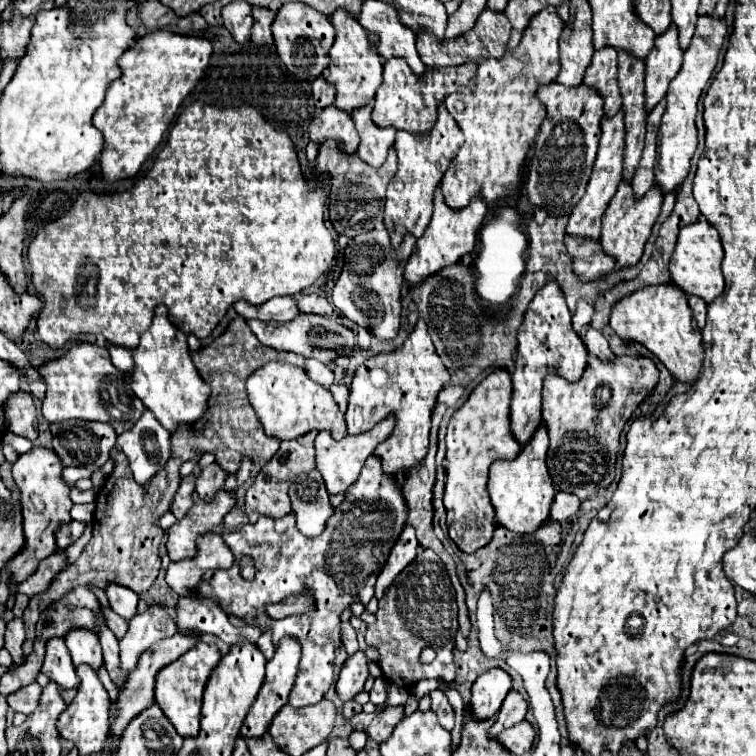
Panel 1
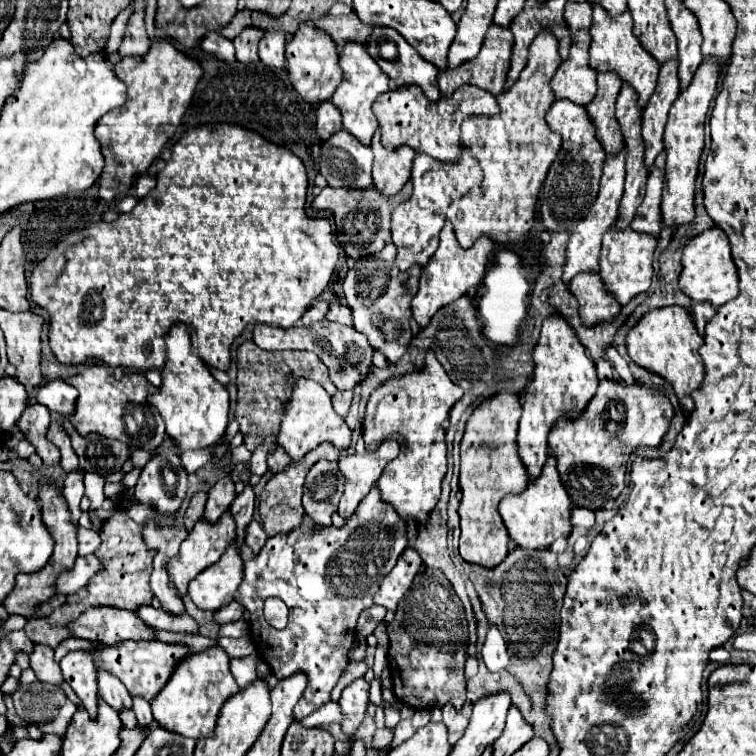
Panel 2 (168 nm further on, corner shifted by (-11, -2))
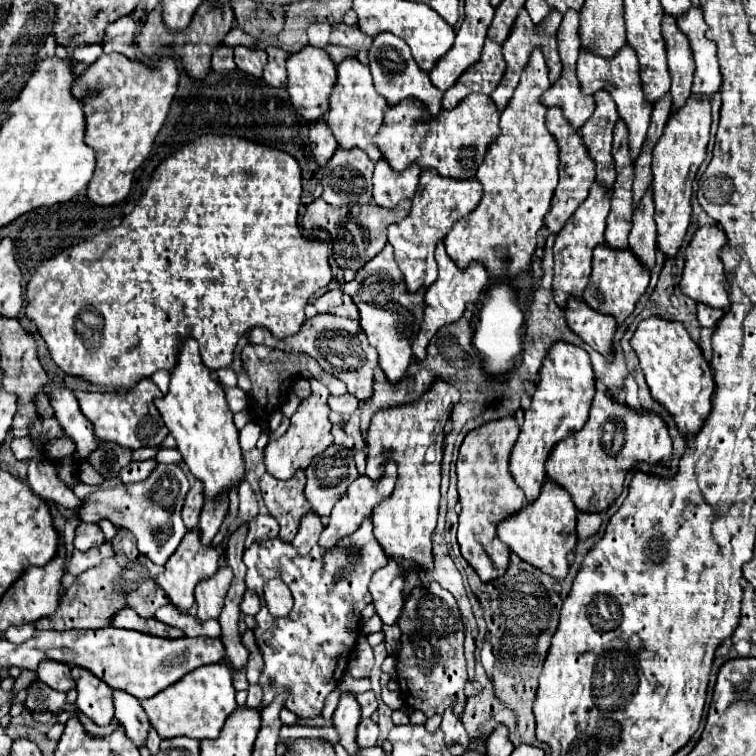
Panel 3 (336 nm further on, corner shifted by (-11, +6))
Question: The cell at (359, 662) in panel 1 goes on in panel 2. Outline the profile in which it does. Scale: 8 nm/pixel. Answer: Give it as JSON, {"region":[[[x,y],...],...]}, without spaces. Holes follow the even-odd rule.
{"region":[[[356,679],[352,685],[348,685],[338,701],[340,711],[342,711],[342,733],[348,735],[350,743],[354,743],[354,735],[356,729],[360,727],[360,723],[364,721],[366,715],[366,707],[368,707],[368,689],[370,685],[366,683],[366,679]]]}

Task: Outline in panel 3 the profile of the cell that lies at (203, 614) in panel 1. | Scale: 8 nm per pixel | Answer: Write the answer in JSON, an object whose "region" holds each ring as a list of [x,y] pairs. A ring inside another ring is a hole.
{"region":[[[248,589],[248,591],[244,593],[242,603],[240,603],[240,611],[242,611],[244,615],[256,615],[258,609],[260,609],[260,599],[258,599],[256,593],[252,593],[252,591]]]}

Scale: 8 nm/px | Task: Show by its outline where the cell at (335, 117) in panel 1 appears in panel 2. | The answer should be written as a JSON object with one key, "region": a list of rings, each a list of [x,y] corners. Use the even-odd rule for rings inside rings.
{"region":[[[344,129],[324,141],[320,153],[320,173],[326,177],[328,187],[372,187],[372,149],[356,141],[356,137]]]}

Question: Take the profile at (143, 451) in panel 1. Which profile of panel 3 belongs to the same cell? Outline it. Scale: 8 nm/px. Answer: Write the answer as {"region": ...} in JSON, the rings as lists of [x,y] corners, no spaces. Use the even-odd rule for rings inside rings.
{"region":[[[158,463],[150,473],[150,477],[142,483],[120,485],[86,497],[80,509],[80,517],[82,521],[88,523],[110,519],[116,527],[132,531],[132,535],[138,541],[138,549],[146,553],[154,563],[164,565],[188,531],[182,521],[182,505],[188,489],[190,489],[188,479],[176,463]]]}

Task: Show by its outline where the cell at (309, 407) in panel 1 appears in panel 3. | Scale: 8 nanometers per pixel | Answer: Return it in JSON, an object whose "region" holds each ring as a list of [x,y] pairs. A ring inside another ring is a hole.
{"region":[[[310,379],[310,387],[312,387],[312,393],[310,393],[310,397],[306,397],[306,399],[300,401],[300,407],[290,417],[288,431],[280,439],[270,441],[266,445],[266,449],[264,449],[266,471],[272,473],[272,475],[276,475],[278,479],[288,479],[298,469],[306,469],[306,465],[312,461],[312,457],[318,455],[318,453],[322,453],[322,451],[326,451],[326,447],[330,447],[332,441],[334,441],[334,437],[330,433],[332,423],[328,419],[328,415],[330,415],[330,407],[328,407],[330,391],[328,391],[326,385],[322,385],[316,379]]]}

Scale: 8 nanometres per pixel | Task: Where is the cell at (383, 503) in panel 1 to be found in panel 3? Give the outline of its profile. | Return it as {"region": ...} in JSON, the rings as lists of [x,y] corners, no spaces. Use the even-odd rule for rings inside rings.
{"region":[[[310,511],[302,517],[300,529],[298,529],[294,541],[288,543],[288,541],[282,541],[280,537],[274,537],[274,539],[252,543],[244,551],[244,563],[248,567],[248,571],[246,571],[248,589],[262,595],[262,587],[266,581],[282,579],[290,587],[292,597],[294,597],[294,609],[284,619],[274,619],[274,617],[270,617],[270,613],[264,613],[264,601],[262,601],[262,609],[254,615],[254,619],[256,619],[254,637],[264,655],[264,661],[266,661],[266,667],[260,675],[260,685],[264,689],[262,705],[270,705],[272,699],[280,691],[288,689],[290,695],[286,699],[286,707],[292,713],[296,713],[298,717],[318,717],[322,713],[324,699],[332,693],[332,689],[338,685],[338,681],[346,673],[346,665],[350,661],[356,639],[360,635],[360,611],[372,601],[370,591],[368,591],[370,579],[378,569],[382,569],[388,563],[388,555],[382,549],[382,545],[376,541],[372,529],[374,529],[374,525],[372,525],[372,519],[368,517],[362,521],[360,529],[356,533],[352,533],[350,537],[344,537],[340,541],[340,545],[336,545],[332,549],[324,549],[318,543],[320,533],[324,531],[324,525],[322,525],[320,517]]]}

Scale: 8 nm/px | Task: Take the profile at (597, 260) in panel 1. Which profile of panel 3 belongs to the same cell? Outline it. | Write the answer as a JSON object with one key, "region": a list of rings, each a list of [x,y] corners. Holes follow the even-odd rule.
{"region":[[[570,297],[566,303],[566,321],[590,347],[600,351],[606,359],[612,359],[612,337],[616,331],[616,319],[612,315],[604,315],[586,301]]]}

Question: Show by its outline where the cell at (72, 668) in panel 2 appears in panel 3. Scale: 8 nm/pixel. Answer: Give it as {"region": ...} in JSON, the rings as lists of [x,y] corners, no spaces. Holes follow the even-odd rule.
{"region":[[[78,665],[72,667],[72,677],[78,689],[78,709],[96,725],[108,725],[114,719],[112,689],[104,685],[104,681],[100,681],[94,673]]]}

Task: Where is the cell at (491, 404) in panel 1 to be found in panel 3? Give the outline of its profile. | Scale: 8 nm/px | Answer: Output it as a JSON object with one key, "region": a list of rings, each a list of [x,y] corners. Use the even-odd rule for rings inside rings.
{"region":[[[508,415],[496,421],[488,421],[478,429],[472,429],[458,453],[456,473],[458,473],[458,495],[460,495],[460,525],[458,543],[462,557],[476,569],[482,581],[492,581],[500,577],[508,567],[510,549],[496,535],[496,525],[506,517],[526,505],[524,491],[516,485],[510,473],[510,451],[518,437],[516,417]]]}

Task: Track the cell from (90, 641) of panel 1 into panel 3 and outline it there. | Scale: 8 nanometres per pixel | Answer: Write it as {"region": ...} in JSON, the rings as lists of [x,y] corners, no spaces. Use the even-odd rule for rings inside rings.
{"region":[[[112,689],[114,717],[124,725],[128,737],[140,747],[148,735],[148,715],[144,713],[140,701],[122,689]]]}

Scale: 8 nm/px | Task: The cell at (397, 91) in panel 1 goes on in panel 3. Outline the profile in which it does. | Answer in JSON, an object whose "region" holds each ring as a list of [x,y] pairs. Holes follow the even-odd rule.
{"region":[[[470,93],[454,109],[442,109],[436,119],[428,117],[424,103],[416,99],[404,99],[390,105],[384,115],[384,125],[376,135],[380,153],[388,159],[392,169],[402,171],[412,161],[420,167],[434,167],[444,177],[474,177],[488,141],[496,137],[500,111],[488,95]]]}

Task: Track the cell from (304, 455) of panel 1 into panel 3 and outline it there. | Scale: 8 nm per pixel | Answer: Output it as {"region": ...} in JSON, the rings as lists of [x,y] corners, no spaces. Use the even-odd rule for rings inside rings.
{"region":[[[298,471],[296,477],[288,481],[280,481],[270,473],[260,477],[260,493],[266,509],[280,523],[280,537],[286,541],[292,541],[298,531],[300,517],[310,511],[310,505],[304,497],[304,485],[304,471]]]}

